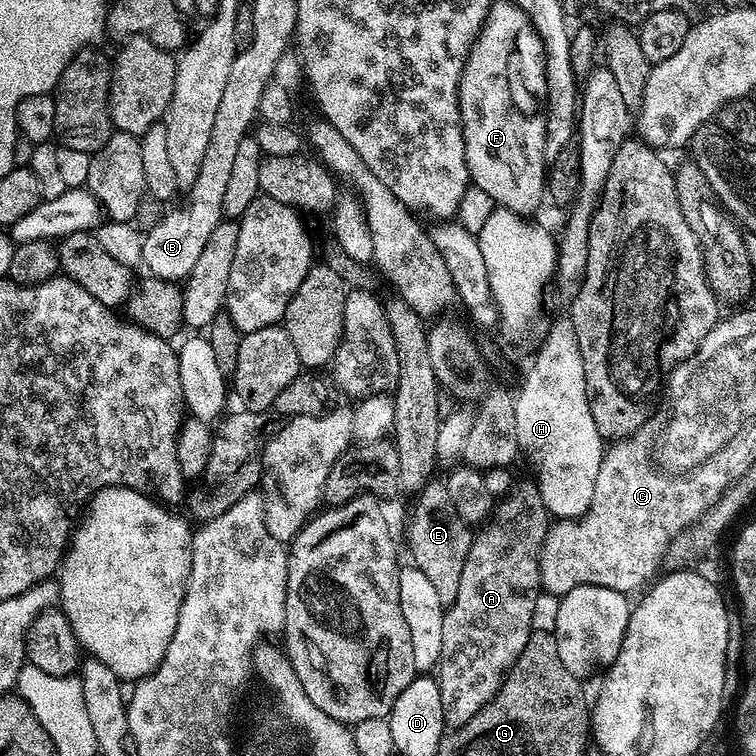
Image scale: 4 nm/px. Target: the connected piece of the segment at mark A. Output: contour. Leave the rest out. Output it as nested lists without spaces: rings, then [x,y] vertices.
[[[527,478],[495,505],[490,521],[473,539],[466,566],[462,566],[458,598],[445,607],[442,618],[438,681],[444,723],[449,729],[470,722],[494,699],[534,630],[534,602],[542,594],[540,548],[549,527],[550,515],[536,481]]]

